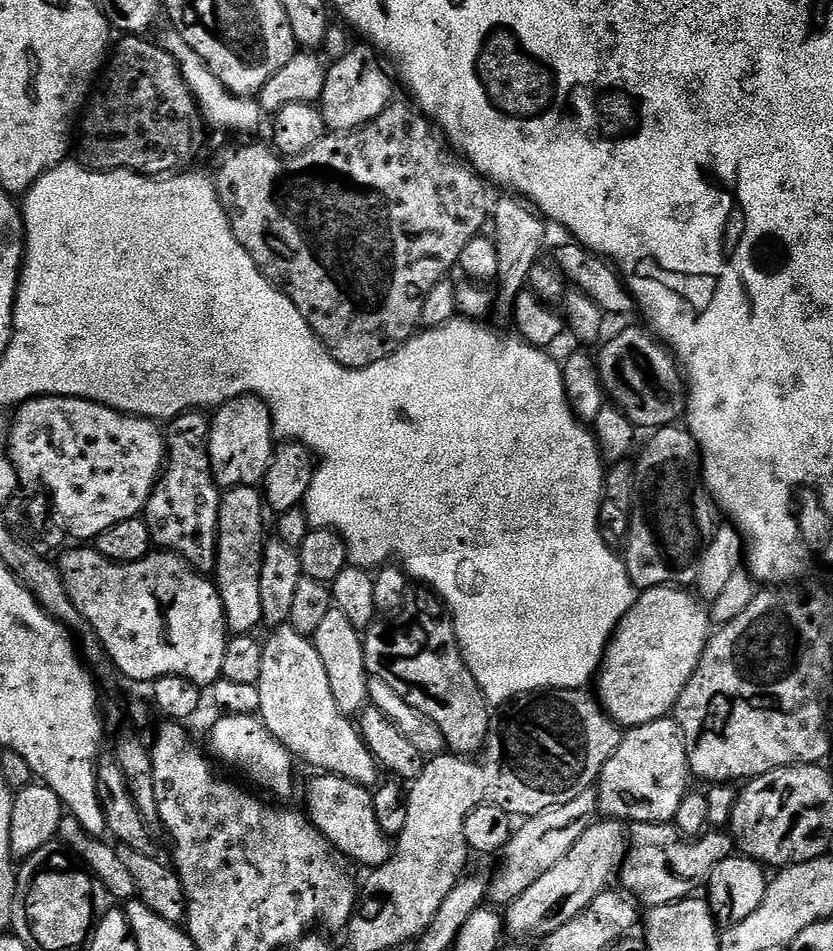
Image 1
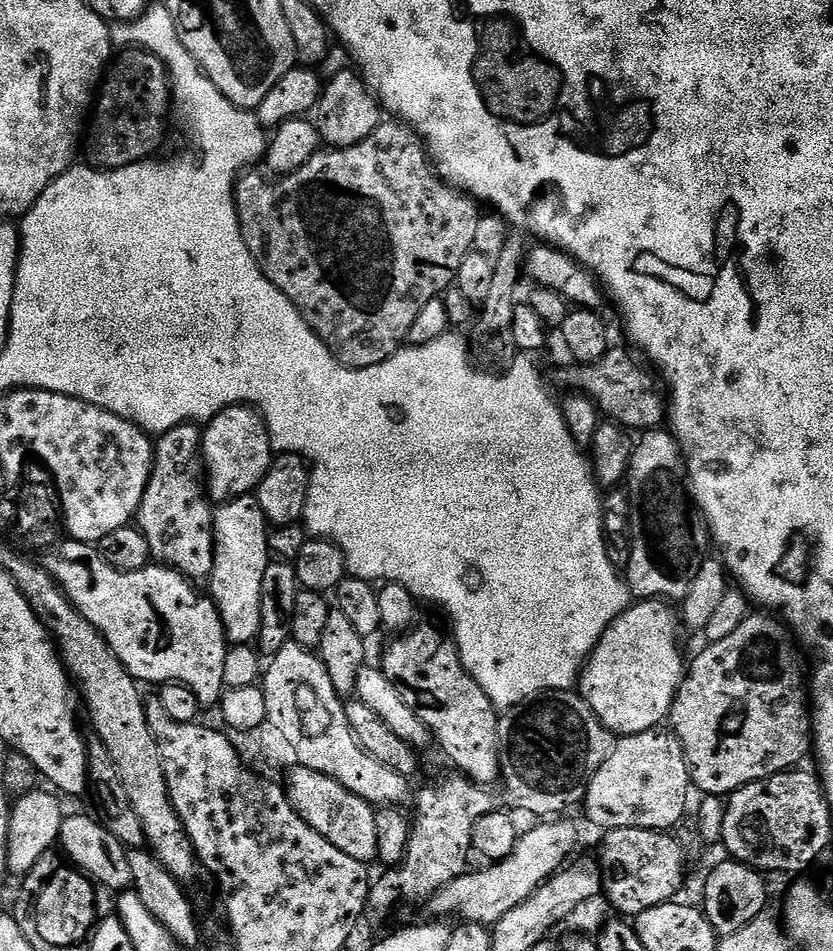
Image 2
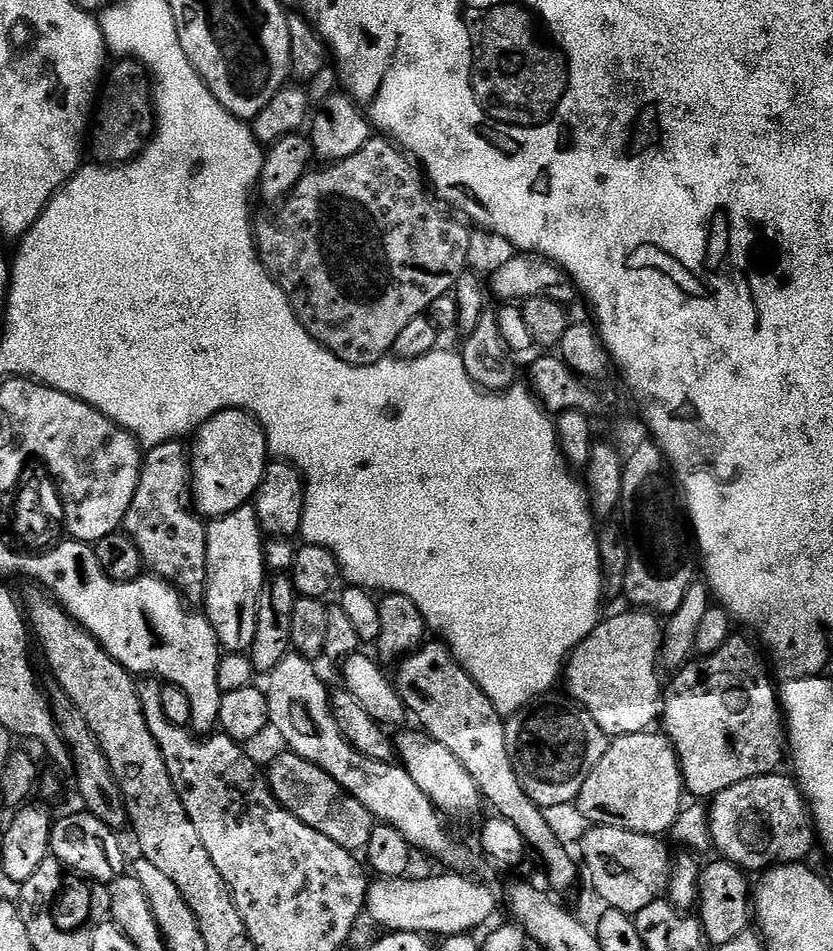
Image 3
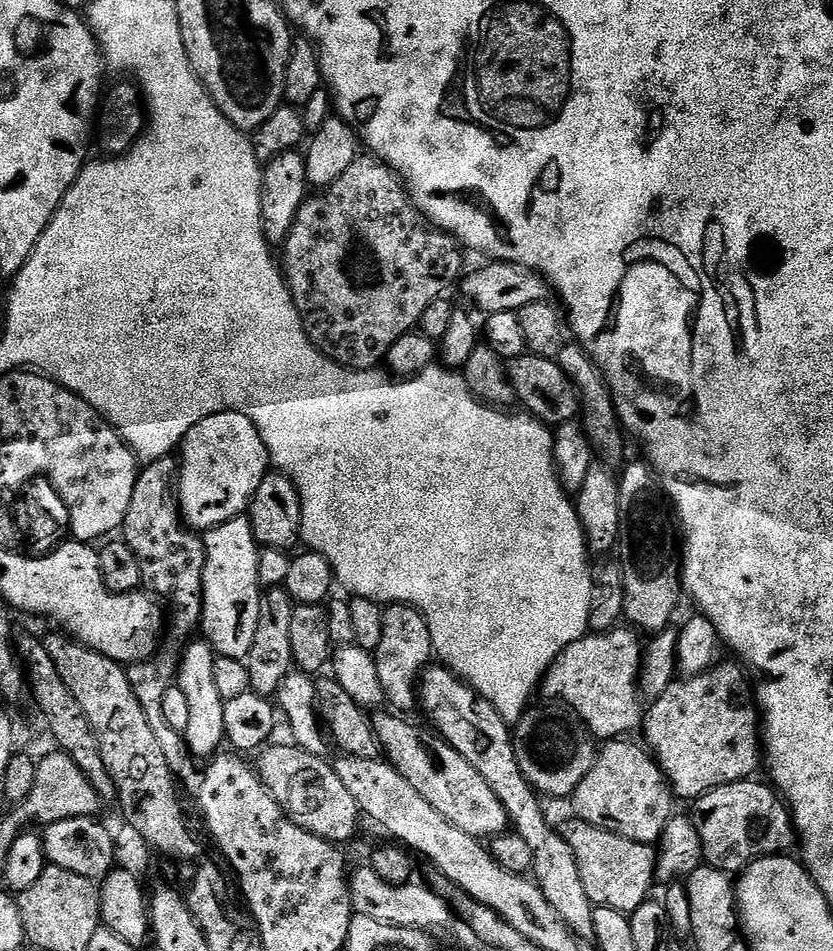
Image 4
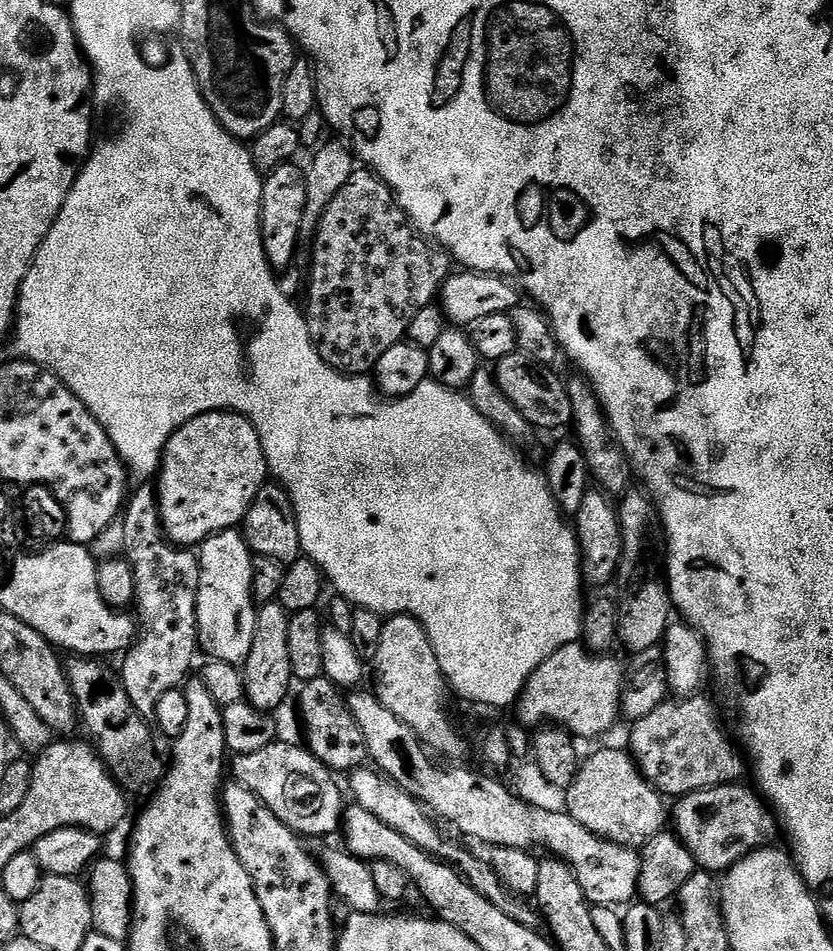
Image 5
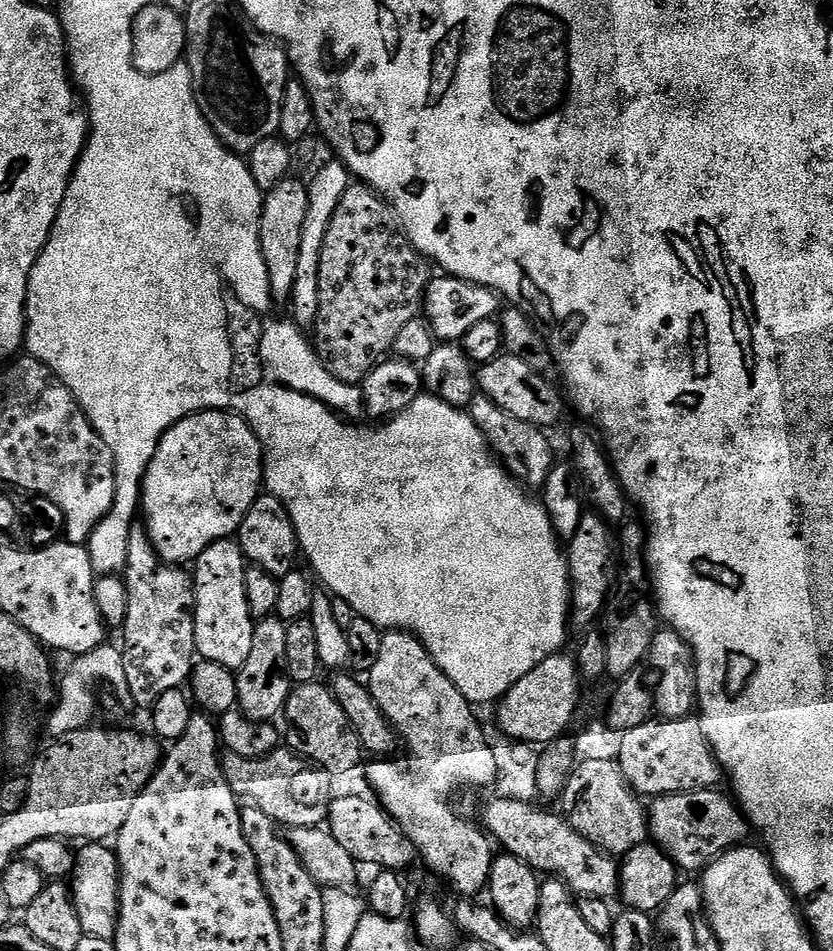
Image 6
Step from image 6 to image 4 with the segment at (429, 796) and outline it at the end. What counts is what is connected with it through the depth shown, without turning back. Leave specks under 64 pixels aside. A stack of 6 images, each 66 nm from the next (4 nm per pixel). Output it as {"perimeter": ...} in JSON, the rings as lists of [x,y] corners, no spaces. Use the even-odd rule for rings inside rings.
{"perimeter":[[[410,604],[387,605],[382,618],[382,642],[376,647],[374,663],[378,670],[378,682],[382,682],[387,703],[392,703],[393,709],[408,714],[412,707],[417,707],[421,675],[433,660],[432,635],[424,615]]]}

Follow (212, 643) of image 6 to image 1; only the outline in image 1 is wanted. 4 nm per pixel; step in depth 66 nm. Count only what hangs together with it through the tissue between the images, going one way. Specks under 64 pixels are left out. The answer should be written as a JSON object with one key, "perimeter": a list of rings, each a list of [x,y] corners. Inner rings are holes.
{"perimeter":[[[255,487],[230,488],[223,493],[214,583],[220,591],[228,631],[232,634],[252,634],[257,631],[255,628],[261,627],[262,624],[262,593],[258,590],[258,582],[262,574],[266,539],[264,512],[266,513],[266,501]]]}

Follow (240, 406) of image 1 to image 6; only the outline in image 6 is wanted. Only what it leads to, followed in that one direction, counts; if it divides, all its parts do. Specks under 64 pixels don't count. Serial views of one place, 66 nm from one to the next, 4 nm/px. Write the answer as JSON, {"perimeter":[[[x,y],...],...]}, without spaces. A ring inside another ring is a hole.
{"perimeter":[[[213,410],[210,412],[196,412],[192,416],[182,418],[158,442],[158,450],[154,450],[154,458],[150,458],[150,466],[144,475],[144,490],[142,493],[142,520],[148,529],[148,537],[152,540],[156,552],[169,564],[187,565],[201,556],[215,540],[227,540],[235,537],[240,531],[242,518],[246,518],[246,510],[261,495],[264,482],[264,449],[260,446],[260,440],[254,434],[254,430],[235,412],[227,410]]]}

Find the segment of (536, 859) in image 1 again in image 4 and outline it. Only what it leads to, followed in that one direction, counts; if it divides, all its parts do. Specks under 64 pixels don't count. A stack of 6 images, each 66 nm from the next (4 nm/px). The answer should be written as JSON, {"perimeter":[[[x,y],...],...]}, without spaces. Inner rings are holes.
{"perimeter":[[[364,866],[351,873],[352,911],[355,915],[374,918],[374,922],[386,922],[399,928],[418,928],[433,930],[444,928],[454,920],[454,912],[449,901],[439,891],[427,888],[424,884],[413,882],[402,886],[390,886],[390,882],[382,882],[378,874],[374,874],[371,866]]]}

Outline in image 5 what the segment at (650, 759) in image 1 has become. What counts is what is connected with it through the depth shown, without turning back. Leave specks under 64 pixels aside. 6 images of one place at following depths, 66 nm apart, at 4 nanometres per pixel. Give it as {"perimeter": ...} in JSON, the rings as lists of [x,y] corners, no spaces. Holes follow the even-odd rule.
{"perimeter":[[[604,748],[594,753],[585,764],[583,761],[579,765],[576,777],[568,785],[567,791],[567,812],[574,818],[574,822],[582,822],[586,830],[610,842],[640,850],[646,842],[650,842],[650,838],[665,831],[665,797],[644,779],[631,751]]]}

